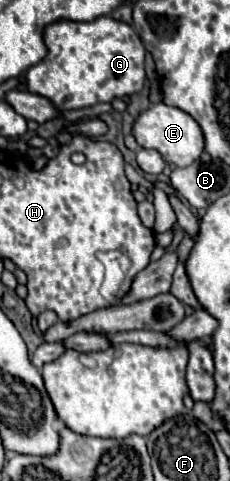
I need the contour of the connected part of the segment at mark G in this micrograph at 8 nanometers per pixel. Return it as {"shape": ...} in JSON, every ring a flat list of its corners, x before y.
{"shape":[[100,16,92,22,56,22,44,28,48,54,26,70,26,86,32,94,48,98,56,110,80,110,100,102,112,102,144,86,144,46,138,34,120,20]]}

